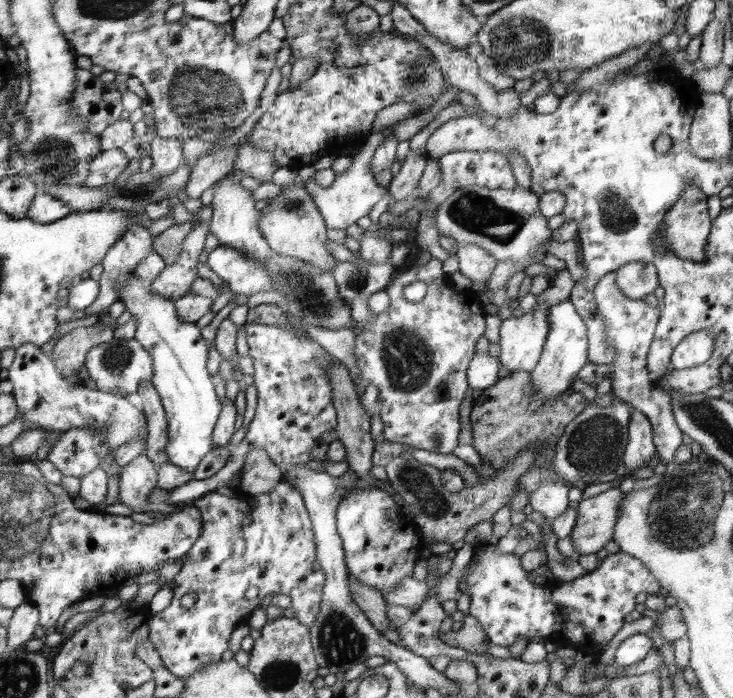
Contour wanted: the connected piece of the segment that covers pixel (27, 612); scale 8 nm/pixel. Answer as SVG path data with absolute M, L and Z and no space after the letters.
M26 600L14 609L14 614L7 624L6 650L24 648L25 644L34 637L34 630L39 624L39 609Z

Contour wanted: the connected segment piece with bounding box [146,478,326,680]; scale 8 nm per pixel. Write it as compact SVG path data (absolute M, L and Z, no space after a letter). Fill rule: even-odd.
M283 478L277 487L261 491L258 495L250 495L238 487L232 491L235 495L227 496L214 490L193 501L203 518L201 536L182 557L182 568L171 579L173 599L170 605L161 612L149 614L146 622L148 640L159 652L166 670L181 680L201 670L202 665L222 659L220 656L228 648L230 634L268 594L290 596L295 619L308 627L316 622L321 610L326 574L317 558L316 534L304 496ZM190 592L196 594L196 602L191 608L182 607L180 598Z

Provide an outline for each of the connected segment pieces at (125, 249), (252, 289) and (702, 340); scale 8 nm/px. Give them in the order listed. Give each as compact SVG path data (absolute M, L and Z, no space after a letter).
M129 224L129 230L126 230L126 233L109 249L109 253L106 254L104 261L101 263L104 270L102 270L99 280L98 296L96 296L93 304L88 306L86 310L72 310L68 306L62 306L62 314L58 314L58 318L62 318L62 323L72 322L80 318L83 320L90 319L102 310L108 309L117 300L116 292L114 292L114 282L122 275L132 274L137 265L152 252L154 252L153 237L150 232L143 226L139 226L139 224Z
M218 246L210 252L207 266L241 298L272 290L271 277L261 261L246 259L238 250Z
M701 331L690 334L673 351L670 364L676 370L700 366L700 364L704 364L710 358L714 342L710 332Z

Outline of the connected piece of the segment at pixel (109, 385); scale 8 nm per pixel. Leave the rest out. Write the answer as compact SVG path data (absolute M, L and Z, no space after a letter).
M114 338L94 346L85 358L85 376L89 376L96 389L102 392L122 394L130 399L135 398L138 385L142 381L152 380L153 360L138 340Z

